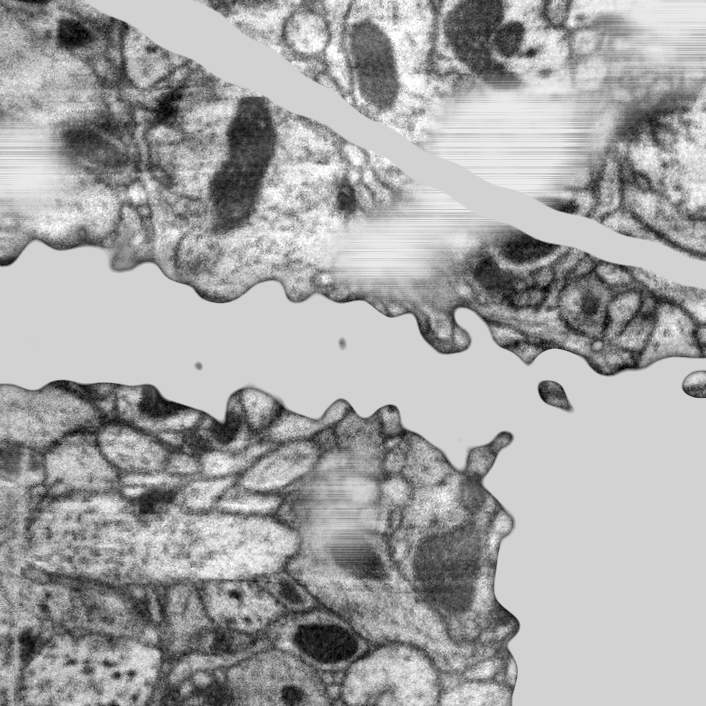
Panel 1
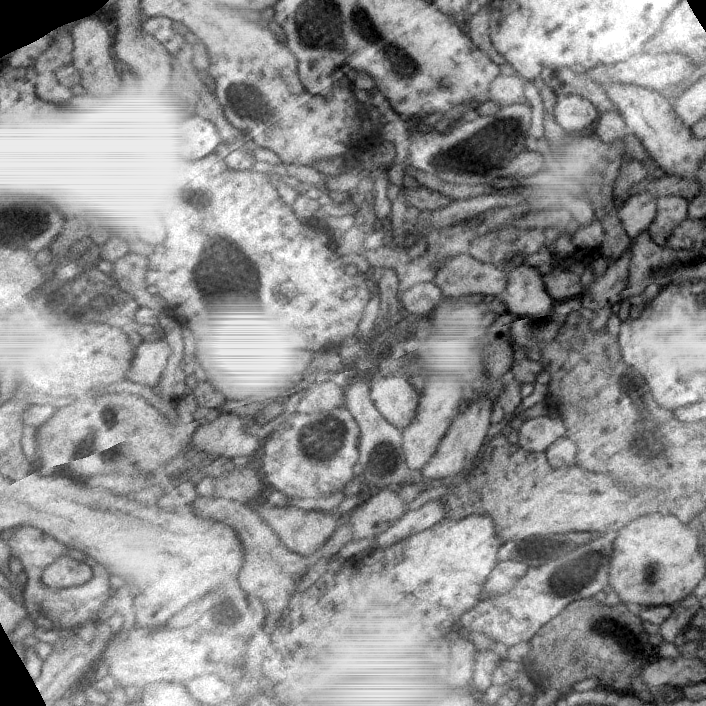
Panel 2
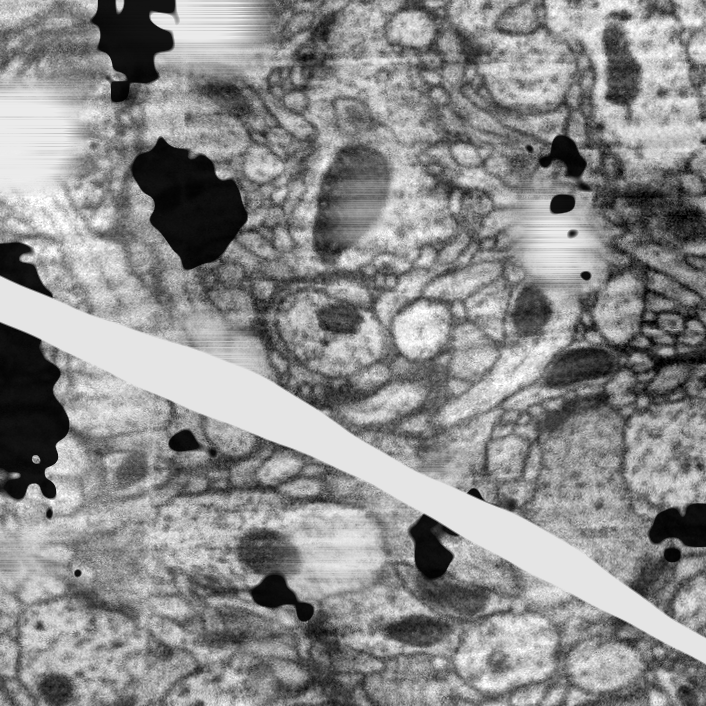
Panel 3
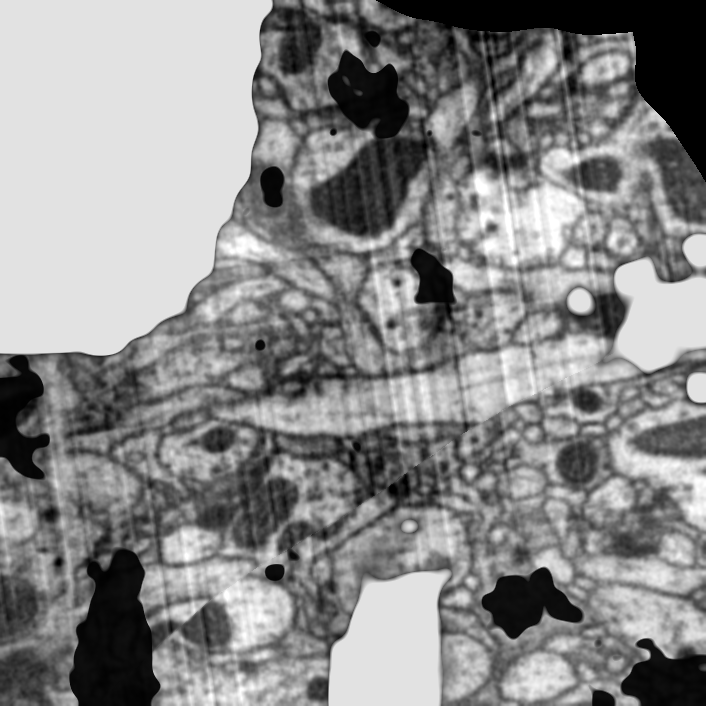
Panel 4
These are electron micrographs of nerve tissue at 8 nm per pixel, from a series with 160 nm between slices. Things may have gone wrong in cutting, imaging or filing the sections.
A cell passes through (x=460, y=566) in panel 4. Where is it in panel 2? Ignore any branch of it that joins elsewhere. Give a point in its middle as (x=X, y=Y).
(x=535, y=434)

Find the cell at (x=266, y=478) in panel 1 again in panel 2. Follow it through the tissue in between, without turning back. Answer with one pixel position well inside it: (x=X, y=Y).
(x=463, y=442)

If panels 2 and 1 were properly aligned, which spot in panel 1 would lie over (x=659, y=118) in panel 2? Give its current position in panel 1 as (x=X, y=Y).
(x=677, y=317)

